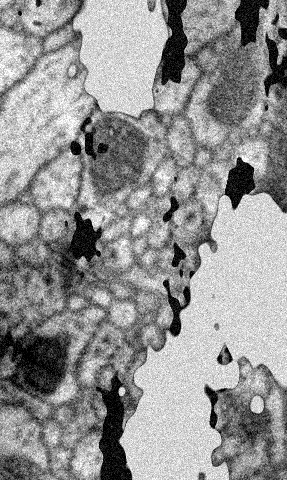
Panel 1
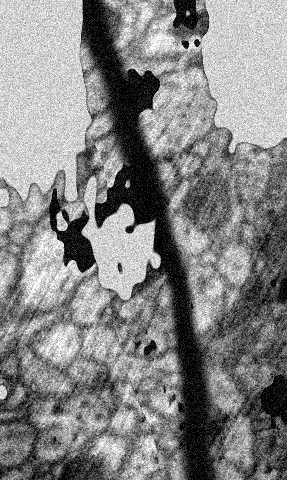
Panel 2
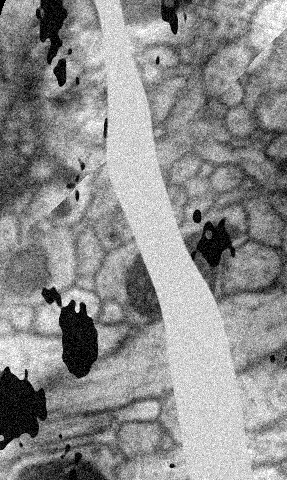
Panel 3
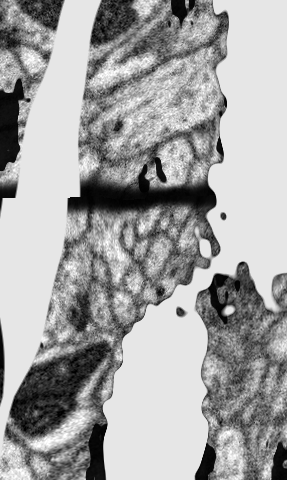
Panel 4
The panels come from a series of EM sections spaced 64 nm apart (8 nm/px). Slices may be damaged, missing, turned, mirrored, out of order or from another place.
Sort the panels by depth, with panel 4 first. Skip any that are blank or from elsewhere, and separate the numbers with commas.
4, 1, 2, 3

